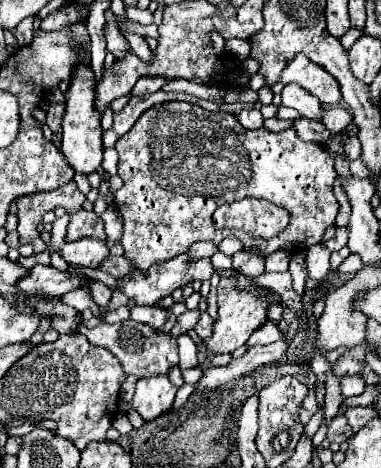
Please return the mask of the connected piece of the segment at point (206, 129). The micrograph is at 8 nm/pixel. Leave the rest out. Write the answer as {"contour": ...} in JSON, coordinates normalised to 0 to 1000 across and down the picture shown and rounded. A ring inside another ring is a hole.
{"contour":[[[436,216],[378,237],[299,318],[315,331],[310,374],[325,387],[299,421],[325,468],[315,515],[325,545],[362,575],[441,558],[514,515],[572,519],[604,502],[640,519],[640,536],[682,528],[693,549],[730,532],[782,541],[840,519],[887,459],[887,429],[871,412],[877,340],[845,310],[798,306],[772,271],[740,284],[651,280],[604,241],[551,241],[488,216]],[[635,421],[698,425],[756,447],[756,489],[709,511],[661,506],[638,491],[567,491],[556,481],[567,442]]]}

